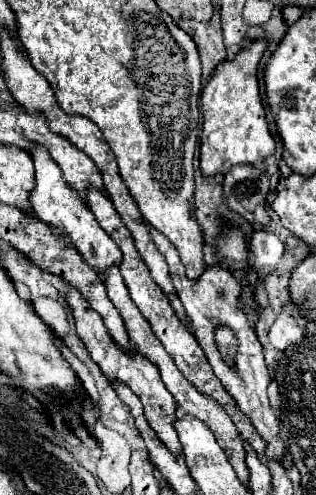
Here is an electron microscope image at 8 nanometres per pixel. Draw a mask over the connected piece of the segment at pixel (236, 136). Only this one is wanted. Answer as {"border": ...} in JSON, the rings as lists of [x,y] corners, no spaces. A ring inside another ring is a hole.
{"border":[[[254,40],[248,42],[232,60],[224,60],[222,64],[216,66],[210,82],[202,90],[202,114],[204,114],[204,124],[202,124],[202,136],[200,136],[200,170],[204,176],[214,176],[218,172],[226,174],[232,166],[236,164],[254,164],[258,158],[272,156],[276,150],[274,138],[268,130],[262,98],[260,98],[260,88],[258,88],[258,62],[266,50],[266,40]]]}

